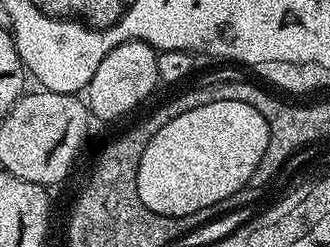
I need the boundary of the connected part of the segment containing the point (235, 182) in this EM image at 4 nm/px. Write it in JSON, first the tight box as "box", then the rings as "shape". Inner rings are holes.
{"box":[138,101,269,219],"shape":[[[215,101],[179,114],[146,145],[138,165],[138,197],[147,209],[172,219],[225,201],[248,186],[269,137],[266,117],[241,101]]]}

